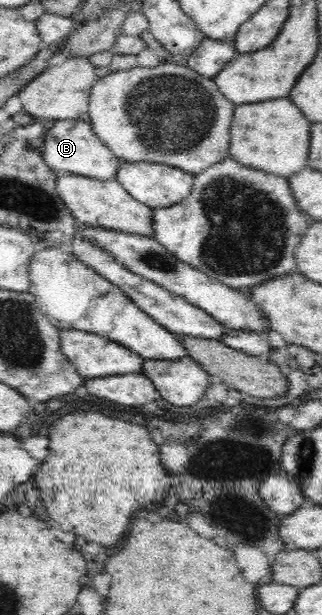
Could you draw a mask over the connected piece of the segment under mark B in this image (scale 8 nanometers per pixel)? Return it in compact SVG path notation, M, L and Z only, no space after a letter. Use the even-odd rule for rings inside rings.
M79 119L55 121L44 133L41 154L46 165L60 174L66 172L100 180L114 178L121 162L93 132L92 125Z

